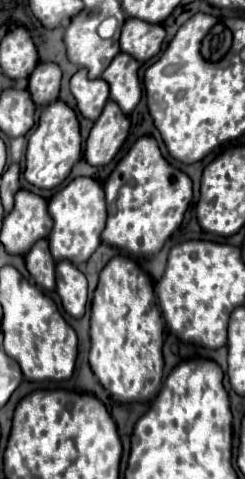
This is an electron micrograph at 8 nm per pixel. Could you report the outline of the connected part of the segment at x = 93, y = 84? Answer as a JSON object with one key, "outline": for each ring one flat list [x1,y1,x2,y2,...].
{"outline":[[81,68,73,78,71,78,71,94,75,96,79,112,89,118,97,120,99,114,103,112,103,106,109,100,109,86,101,78,89,80,87,70]]}

